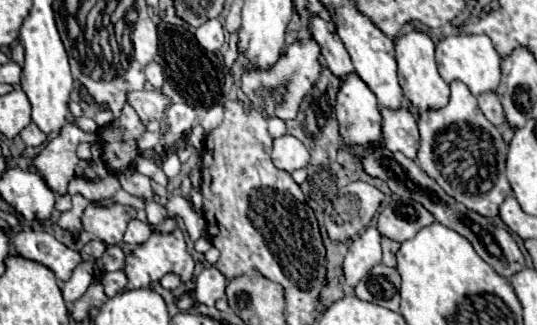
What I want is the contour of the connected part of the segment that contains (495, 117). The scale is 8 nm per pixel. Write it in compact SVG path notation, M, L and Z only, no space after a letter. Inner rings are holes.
M488 93L488 95L480 95L478 97L478 107L482 109L484 117L494 125L498 127L500 131L504 131L504 115L502 115L502 105L500 105L500 99L496 93Z

